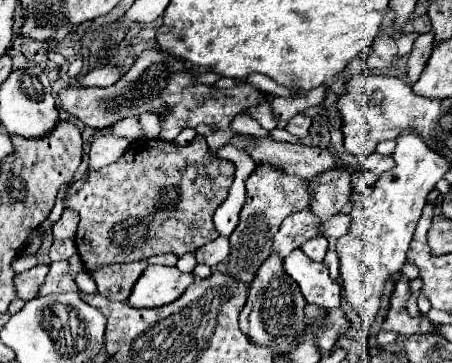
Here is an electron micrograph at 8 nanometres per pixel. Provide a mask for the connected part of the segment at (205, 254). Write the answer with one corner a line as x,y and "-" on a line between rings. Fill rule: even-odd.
218,236
214,242
202,246
197,250
196,260
198,263
204,263
208,266
216,266
230,254
230,238

